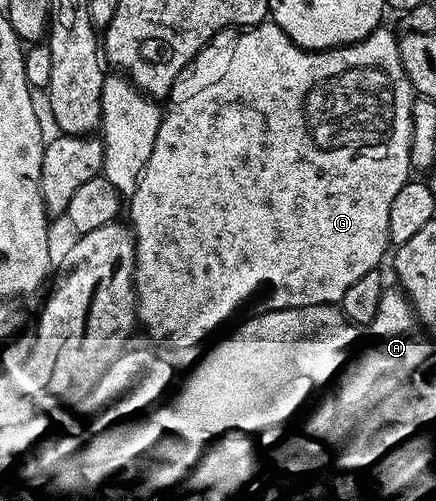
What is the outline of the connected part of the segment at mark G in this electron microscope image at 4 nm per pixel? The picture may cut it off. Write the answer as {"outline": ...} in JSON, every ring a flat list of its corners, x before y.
{"outline":[[263,21,256,27,245,29,227,29,216,33,208,40,202,52,182,70,181,77,174,82,174,88,170,90,168,102,164,107,160,129,156,133,156,145,152,145,152,157,148,157,148,165,144,165,144,173,138,178,136,189,128,197,128,211,130,207,128,223,134,233,134,294,138,300,137,322,140,324,141,330,143,327,154,339,167,339,174,347,198,347,201,343,208,342,221,327,227,326,226,328,229,328,243,314,241,311,245,307,254,307,250,309,261,309,262,311,279,311,293,307,320,305,321,303,341,304,344,293,348,293,348,289,352,289,352,285,356,285,356,281,360,281,360,277,364,277,364,273,375,270,379,266,378,262,386,255,386,247,391,246,390,234,388,233,388,212,392,210,392,201,396,198,396,193,400,193,400,189,404,189,404,185,412,175,410,166,412,117,410,110,414,104,416,92,404,73,404,65,400,61,398,41,397,34,393,35,386,28,386,25,379,25,371,35,364,37,359,43,349,43,346,47,333,47,327,51,305,51,302,47,297,47,288,37,288,33,284,33,284,29,280,29,272,21]]}

